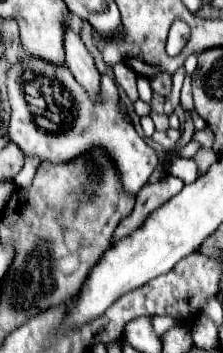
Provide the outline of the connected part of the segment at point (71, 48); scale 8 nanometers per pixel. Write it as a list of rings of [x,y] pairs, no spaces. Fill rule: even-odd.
[[[72,30],[66,32],[66,66],[70,68],[72,76],[86,88],[86,94],[98,102],[100,100],[100,72],[94,64],[92,54],[80,40],[80,36]]]

